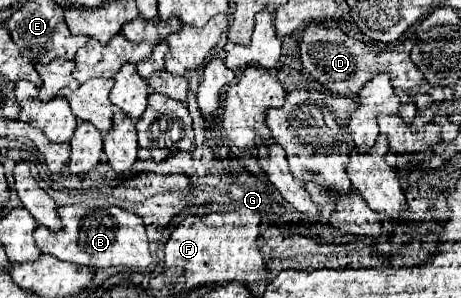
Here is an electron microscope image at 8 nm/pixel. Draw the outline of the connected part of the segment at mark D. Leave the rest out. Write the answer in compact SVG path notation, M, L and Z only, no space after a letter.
M307 25L301 31L299 41L299 57L303 61L305 71L323 85L327 91L335 91L341 95L357 95L357 89L375 77L377 73L395 75L395 87L401 87L407 95L427 93L431 85L425 81L423 73L409 57L409 49L413 47L411 33L403 35L401 41L393 41L391 45L381 45L379 41L363 41L357 35L349 35L341 27L325 27L325 25Z

